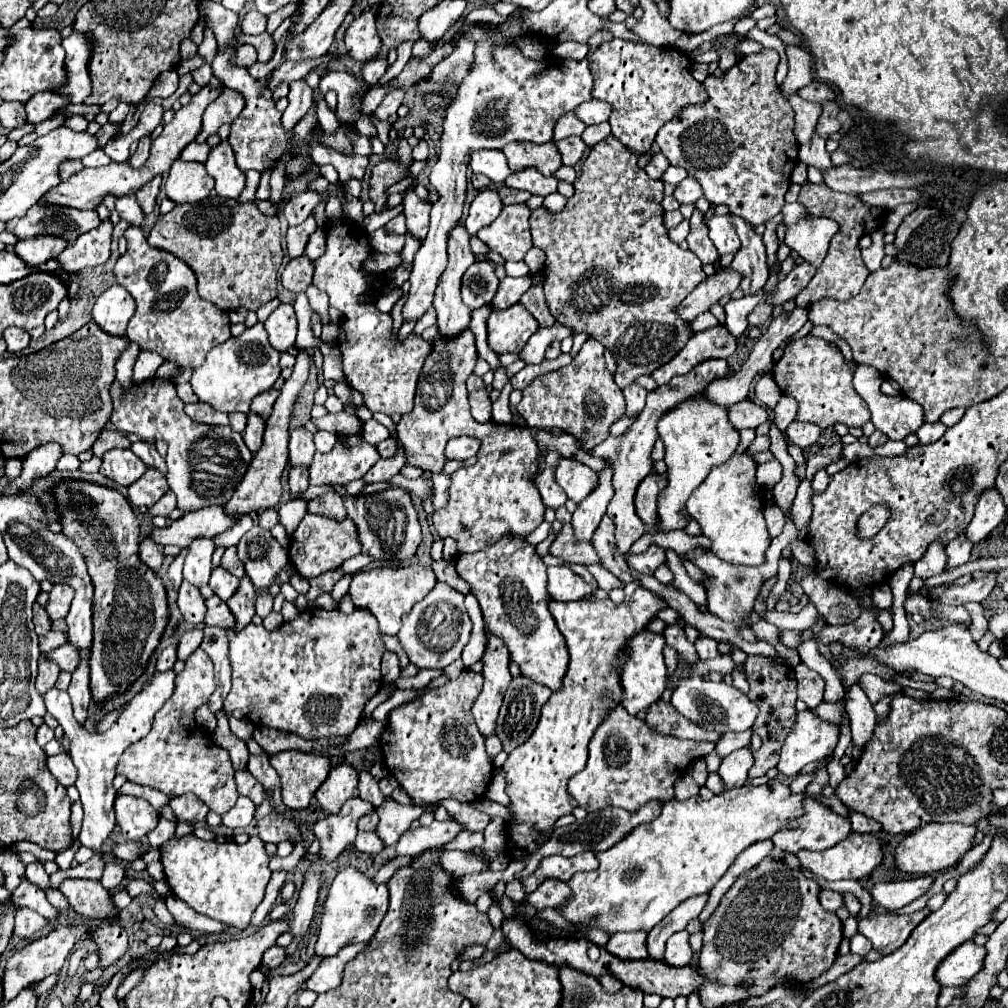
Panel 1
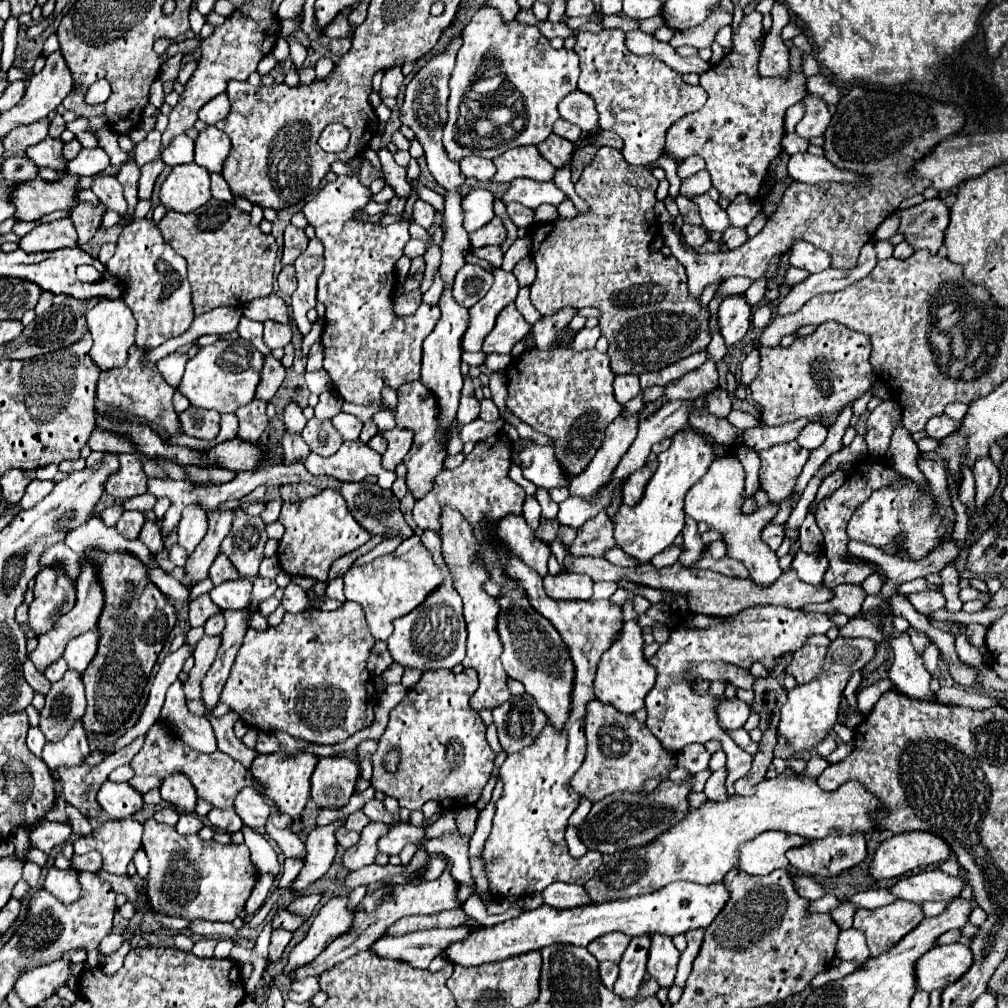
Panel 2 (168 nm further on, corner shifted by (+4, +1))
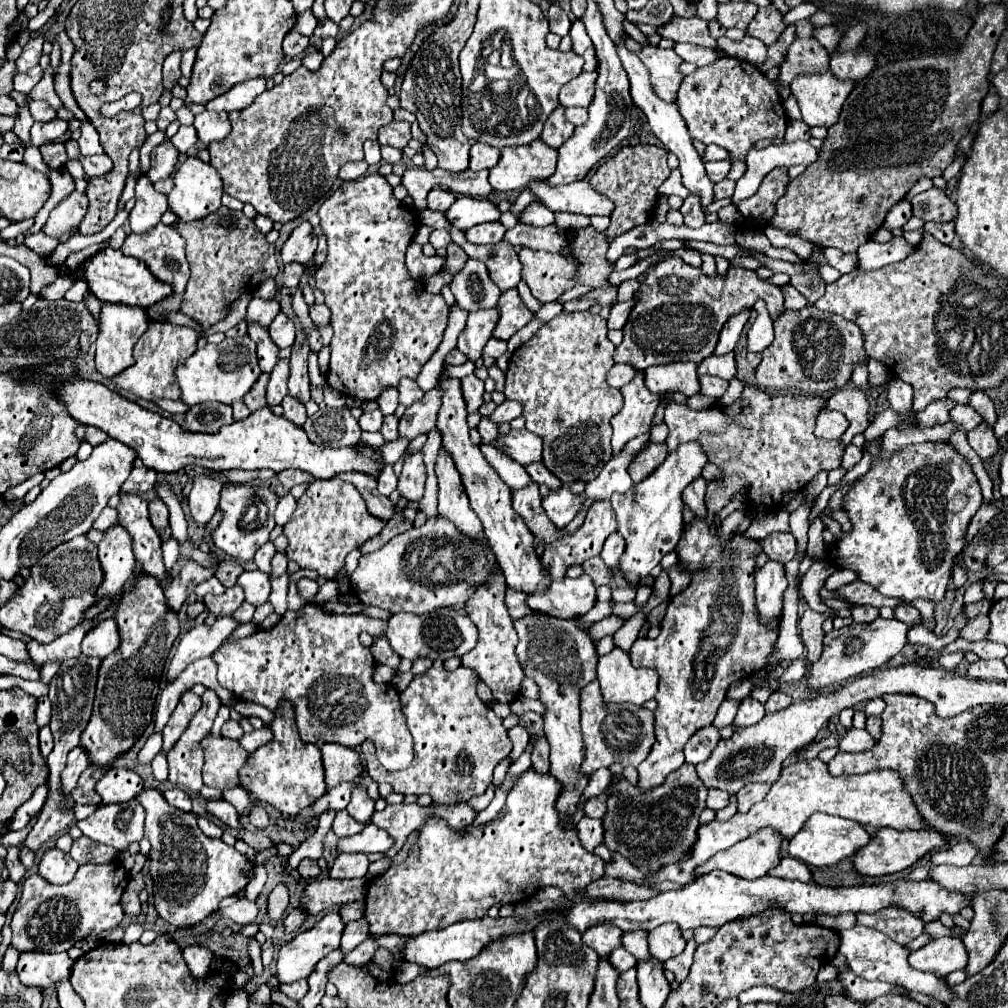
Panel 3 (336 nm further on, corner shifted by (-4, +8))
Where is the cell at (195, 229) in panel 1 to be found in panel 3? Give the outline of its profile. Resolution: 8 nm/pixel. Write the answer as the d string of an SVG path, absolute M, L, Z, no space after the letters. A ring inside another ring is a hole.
M222 205L208 217L196 221L178 219L172 223L172 227L186 241L186 257L192 271L182 303L182 313L200 321L204 331L226 317L232 301L244 293L254 293L264 279L276 279L278 275L276 245L268 243L266 235L260 233L254 221L248 219L242 211L232 211Z

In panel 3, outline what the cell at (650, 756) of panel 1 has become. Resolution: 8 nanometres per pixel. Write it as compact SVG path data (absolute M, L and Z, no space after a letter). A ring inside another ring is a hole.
M598 681L586 685L580 693L580 711L584 735L582 773L586 775L592 775L600 767L610 767L614 763L620 763L622 767L638 767L656 741L652 711L628 703L604 703Z

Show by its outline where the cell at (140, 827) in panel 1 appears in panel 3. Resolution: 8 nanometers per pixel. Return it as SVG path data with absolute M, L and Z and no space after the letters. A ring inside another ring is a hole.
M112 767L96 785L104 803L124 803L138 797L144 783L138 773L124 767Z

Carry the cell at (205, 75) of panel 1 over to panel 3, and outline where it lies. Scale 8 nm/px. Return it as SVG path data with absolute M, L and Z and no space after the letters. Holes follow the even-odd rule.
M196 49L184 51L184 55L182 55L182 75L184 75L184 77L190 77L190 73L192 73L194 57L196 57Z

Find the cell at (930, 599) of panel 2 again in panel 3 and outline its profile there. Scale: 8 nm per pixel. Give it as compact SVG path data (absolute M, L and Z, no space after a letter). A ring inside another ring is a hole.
M880 441L866 443L874 455L870 471L848 491L842 509L848 511L852 521L852 533L842 533L842 539L832 545L830 561L860 573L860 579L876 587L886 597L898 597L906 603L924 599L938 605L947 589L954 558L962 551L966 527L970 517L980 509L982 495L980 485L970 471L968 461L946 443L918 443L908 445L896 453L890 461L878 463ZM912 519L932 519L932 523L915 525Z

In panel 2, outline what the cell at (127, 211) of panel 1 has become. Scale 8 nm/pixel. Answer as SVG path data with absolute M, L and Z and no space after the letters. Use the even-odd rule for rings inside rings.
M94 176L90 188L108 210L114 210L118 214L126 212L126 200L122 194L124 190L114 176Z

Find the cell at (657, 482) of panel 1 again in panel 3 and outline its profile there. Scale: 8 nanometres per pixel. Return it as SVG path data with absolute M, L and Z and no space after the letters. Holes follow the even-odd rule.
M658 443L648 445L648 449L644 449L644 453L640 453L640 457L636 457L636 461L632 461L632 465L628 467L632 481L634 483L644 481L666 457L668 457L666 445L658 445Z

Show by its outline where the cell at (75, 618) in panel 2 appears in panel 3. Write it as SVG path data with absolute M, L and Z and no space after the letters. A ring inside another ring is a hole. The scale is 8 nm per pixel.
M116 523L110 529L106 529L106 537L98 545L98 559L102 565L104 579L96 593L98 599L84 611L84 623L92 621L100 613L104 613L112 603L116 603L124 583L134 573L136 559L132 555L132 537L122 525Z

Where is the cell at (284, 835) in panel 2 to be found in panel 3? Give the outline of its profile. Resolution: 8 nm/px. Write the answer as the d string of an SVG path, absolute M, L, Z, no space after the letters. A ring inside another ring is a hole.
M304 859L304 861L300 863L300 867L298 867L298 873L300 873L302 879L312 881L312 879L316 879L316 877L320 875L320 867L318 867L316 859Z

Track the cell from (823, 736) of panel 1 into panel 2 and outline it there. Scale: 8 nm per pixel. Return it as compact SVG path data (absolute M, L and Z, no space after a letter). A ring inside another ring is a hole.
M838 636L836 640L830 642L826 650L822 672L808 684L798 684L788 692L788 700L782 706L778 730L796 752L808 750L810 746L816 746L820 740L828 736L828 730L836 724L836 714L838 714L836 710L842 702L842 690L846 688L846 682L856 670L866 668L874 660L876 650L878 650L878 644L868 638Z

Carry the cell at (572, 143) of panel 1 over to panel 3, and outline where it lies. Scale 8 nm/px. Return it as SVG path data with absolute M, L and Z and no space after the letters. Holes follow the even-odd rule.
M560 107L560 109L556 109L556 113L552 113L552 117L548 117L540 139L546 145L550 145L552 149L560 149L560 145L568 137L572 137L572 133L574 133L574 125L564 119L564 107Z

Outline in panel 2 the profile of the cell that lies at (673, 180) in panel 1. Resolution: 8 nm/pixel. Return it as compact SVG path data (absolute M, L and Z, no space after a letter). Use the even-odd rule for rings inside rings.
M690 156L690 158L686 158L684 164L678 168L678 176L680 176L680 178L684 178L684 176L694 176L696 172L700 172L700 170L704 170L704 168L706 168L704 158L700 158L700 156Z

